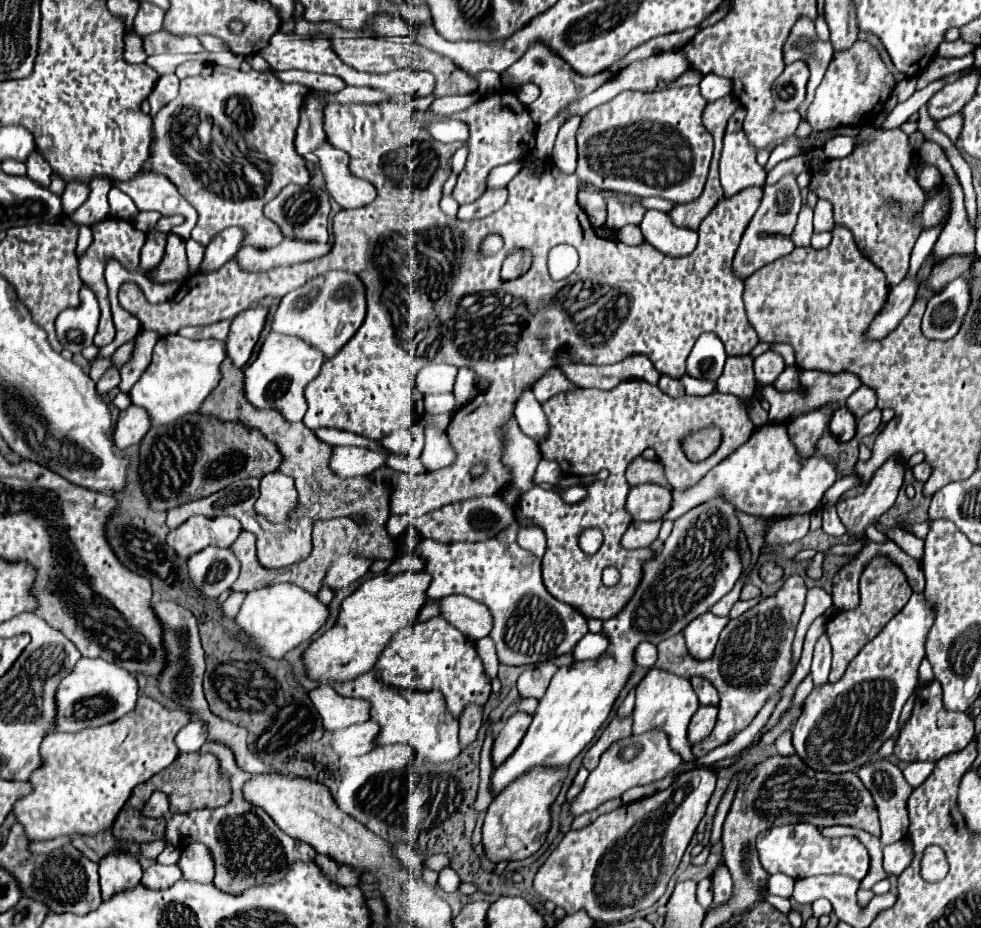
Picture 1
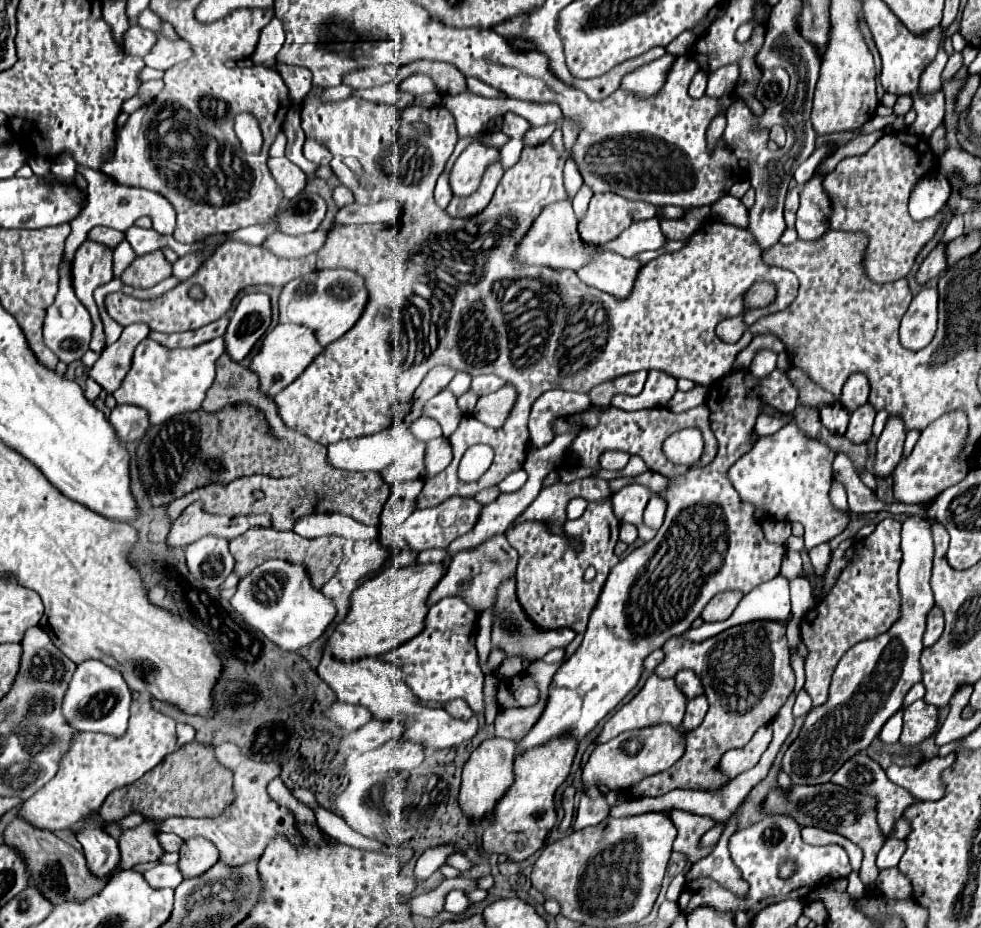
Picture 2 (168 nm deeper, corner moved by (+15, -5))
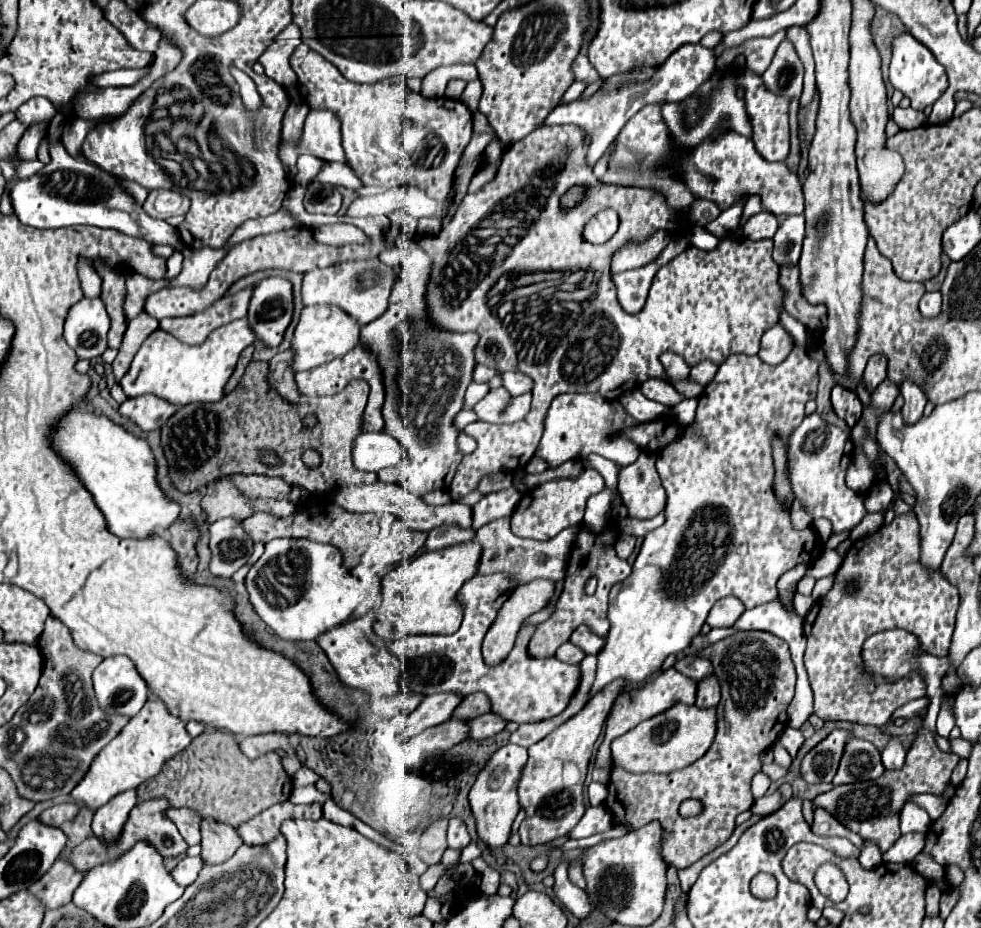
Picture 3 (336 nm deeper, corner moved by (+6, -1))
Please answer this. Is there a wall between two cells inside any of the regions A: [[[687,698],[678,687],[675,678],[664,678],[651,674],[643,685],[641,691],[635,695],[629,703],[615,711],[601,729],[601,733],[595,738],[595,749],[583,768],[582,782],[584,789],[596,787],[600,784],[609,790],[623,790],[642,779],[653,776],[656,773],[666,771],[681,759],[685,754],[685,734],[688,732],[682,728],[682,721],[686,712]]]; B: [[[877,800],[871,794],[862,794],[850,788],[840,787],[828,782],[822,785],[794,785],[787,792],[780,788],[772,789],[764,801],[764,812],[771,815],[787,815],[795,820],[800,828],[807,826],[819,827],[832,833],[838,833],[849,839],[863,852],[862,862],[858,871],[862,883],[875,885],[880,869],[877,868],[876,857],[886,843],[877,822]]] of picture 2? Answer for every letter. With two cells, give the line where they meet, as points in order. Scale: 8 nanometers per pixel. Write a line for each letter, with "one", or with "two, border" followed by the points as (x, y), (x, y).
A: two, border (681, 726), (673, 726), (669, 722), (639, 726), (624, 730), (597, 745)
B: one

